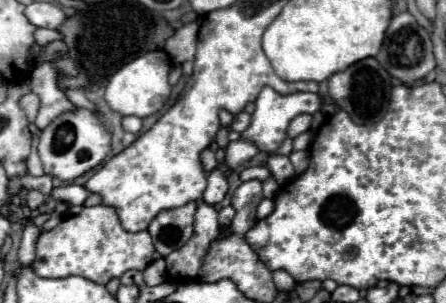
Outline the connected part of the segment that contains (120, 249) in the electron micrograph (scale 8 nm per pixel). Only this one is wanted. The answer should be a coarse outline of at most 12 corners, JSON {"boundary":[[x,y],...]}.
{"boundary":[[109,206],[83,208],[37,240],[41,278],[97,284],[145,270],[149,234]]}

